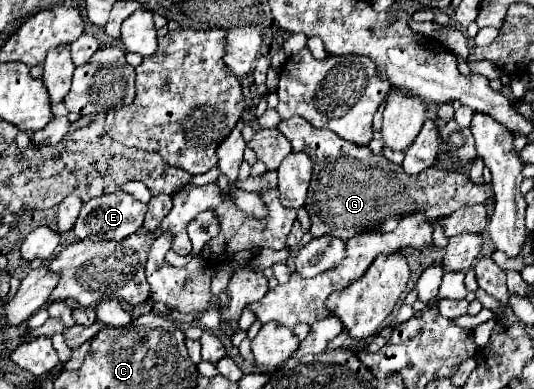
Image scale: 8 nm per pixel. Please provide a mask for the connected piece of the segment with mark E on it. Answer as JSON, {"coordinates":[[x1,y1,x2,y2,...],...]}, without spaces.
{"coordinates":[[118,192,118,194,108,194,108,196,98,196,92,198,90,202,86,202,80,210,80,216,74,224,74,234,82,240,122,240,130,234,134,234,142,222,144,222,144,214,146,214,146,204,134,200,130,194,126,192]]}

